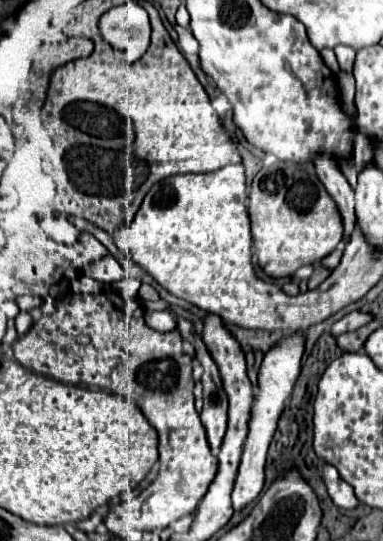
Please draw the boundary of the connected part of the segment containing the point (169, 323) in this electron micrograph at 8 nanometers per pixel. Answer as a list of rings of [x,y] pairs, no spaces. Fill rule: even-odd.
[[[144,308],[144,322],[158,332],[176,330],[176,316],[172,310],[150,310]]]

